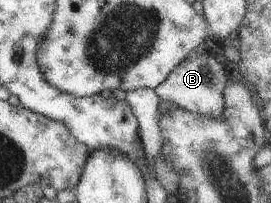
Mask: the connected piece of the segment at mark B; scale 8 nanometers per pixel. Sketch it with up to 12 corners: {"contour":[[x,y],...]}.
{"contour":[[191,53],[154,87],[160,100],[215,117],[226,80],[214,55]]}

